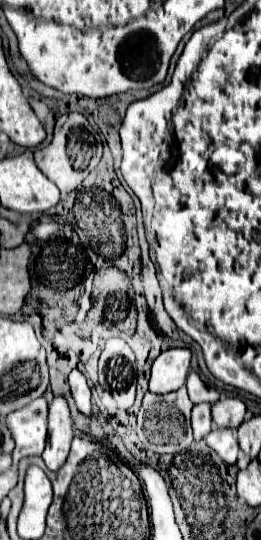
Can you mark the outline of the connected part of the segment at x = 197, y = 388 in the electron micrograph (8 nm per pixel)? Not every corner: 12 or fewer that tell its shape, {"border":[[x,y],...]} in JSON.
{"border":[[194,370],[188,374],[186,388],[190,400],[214,402],[220,398],[216,388],[206,386]]}

